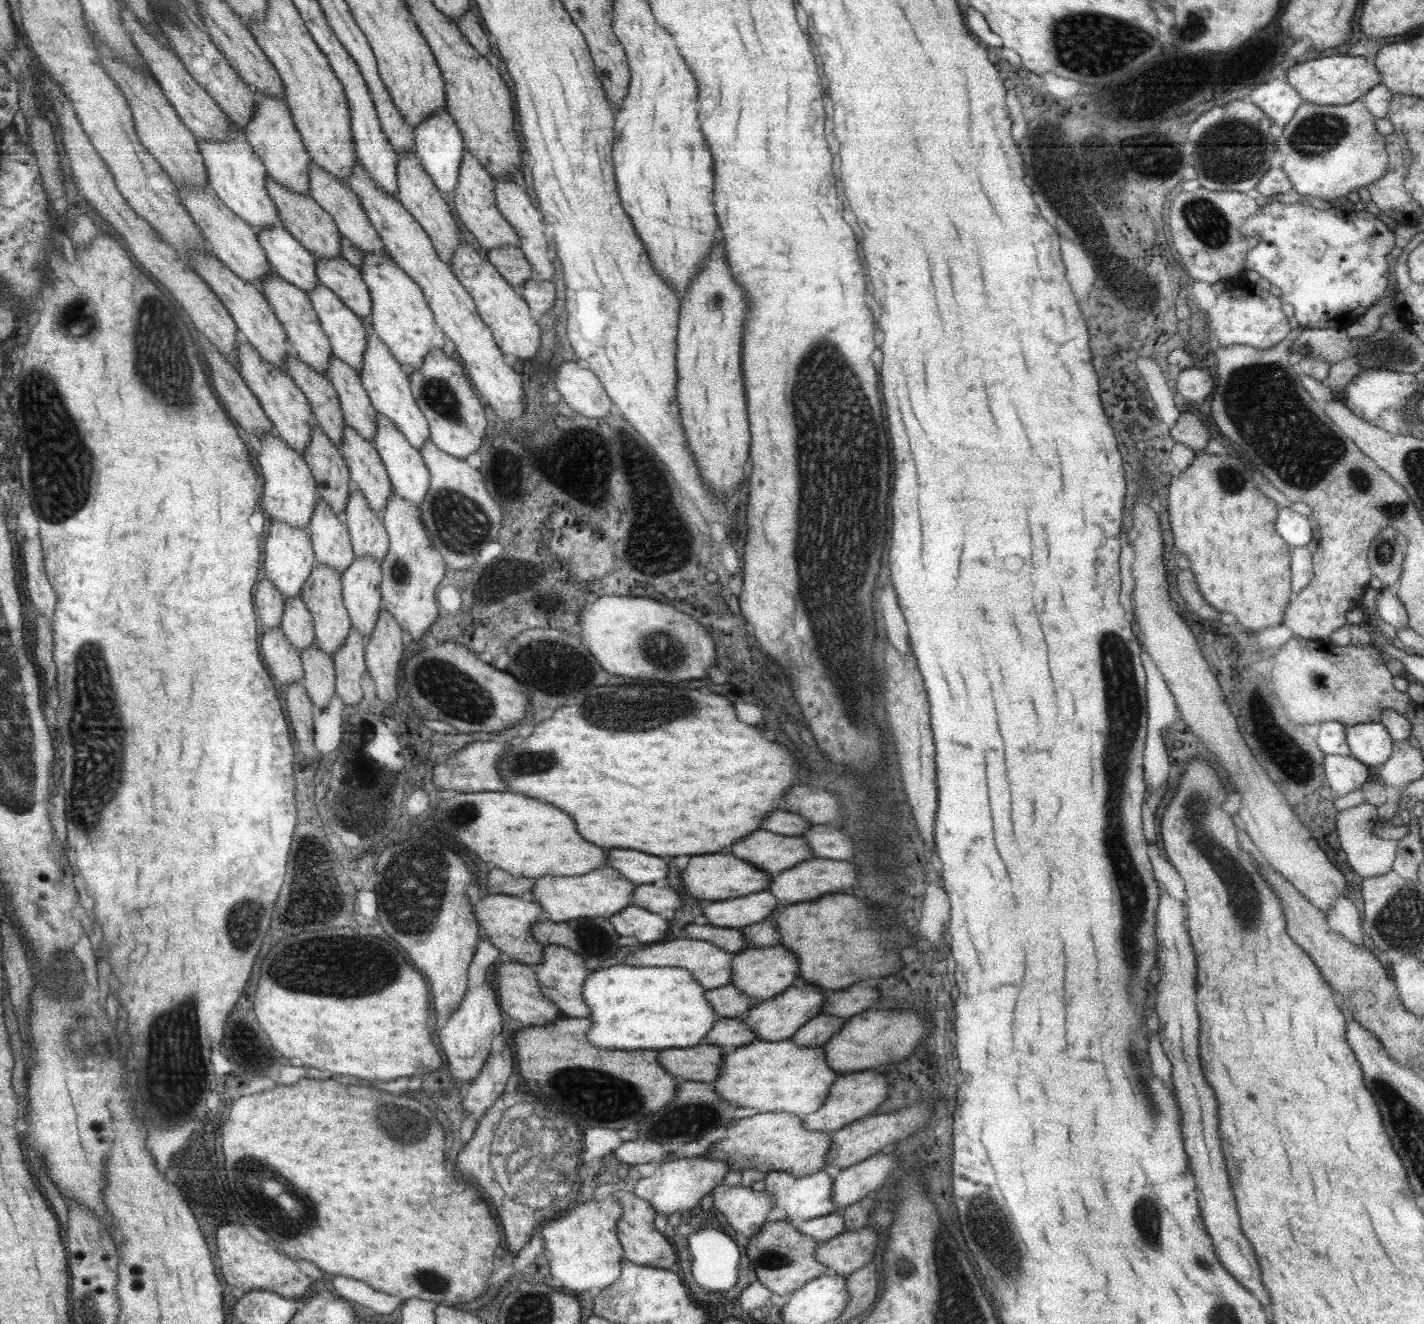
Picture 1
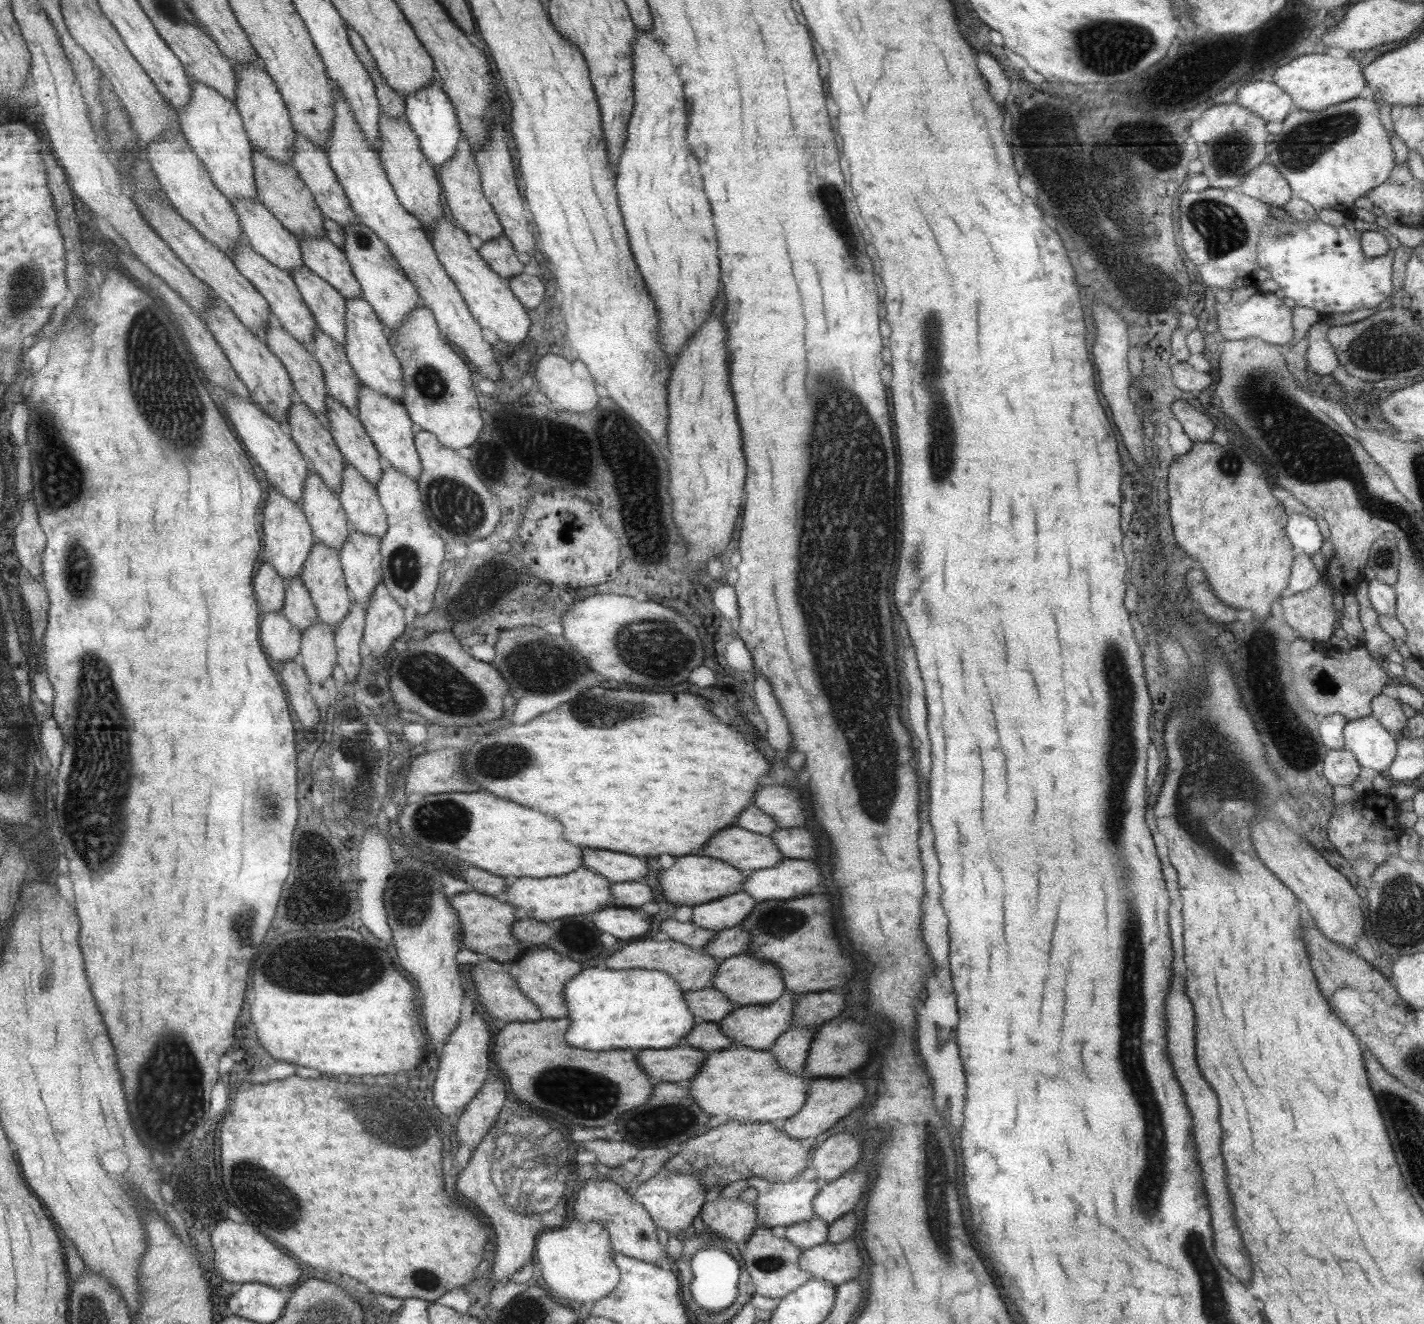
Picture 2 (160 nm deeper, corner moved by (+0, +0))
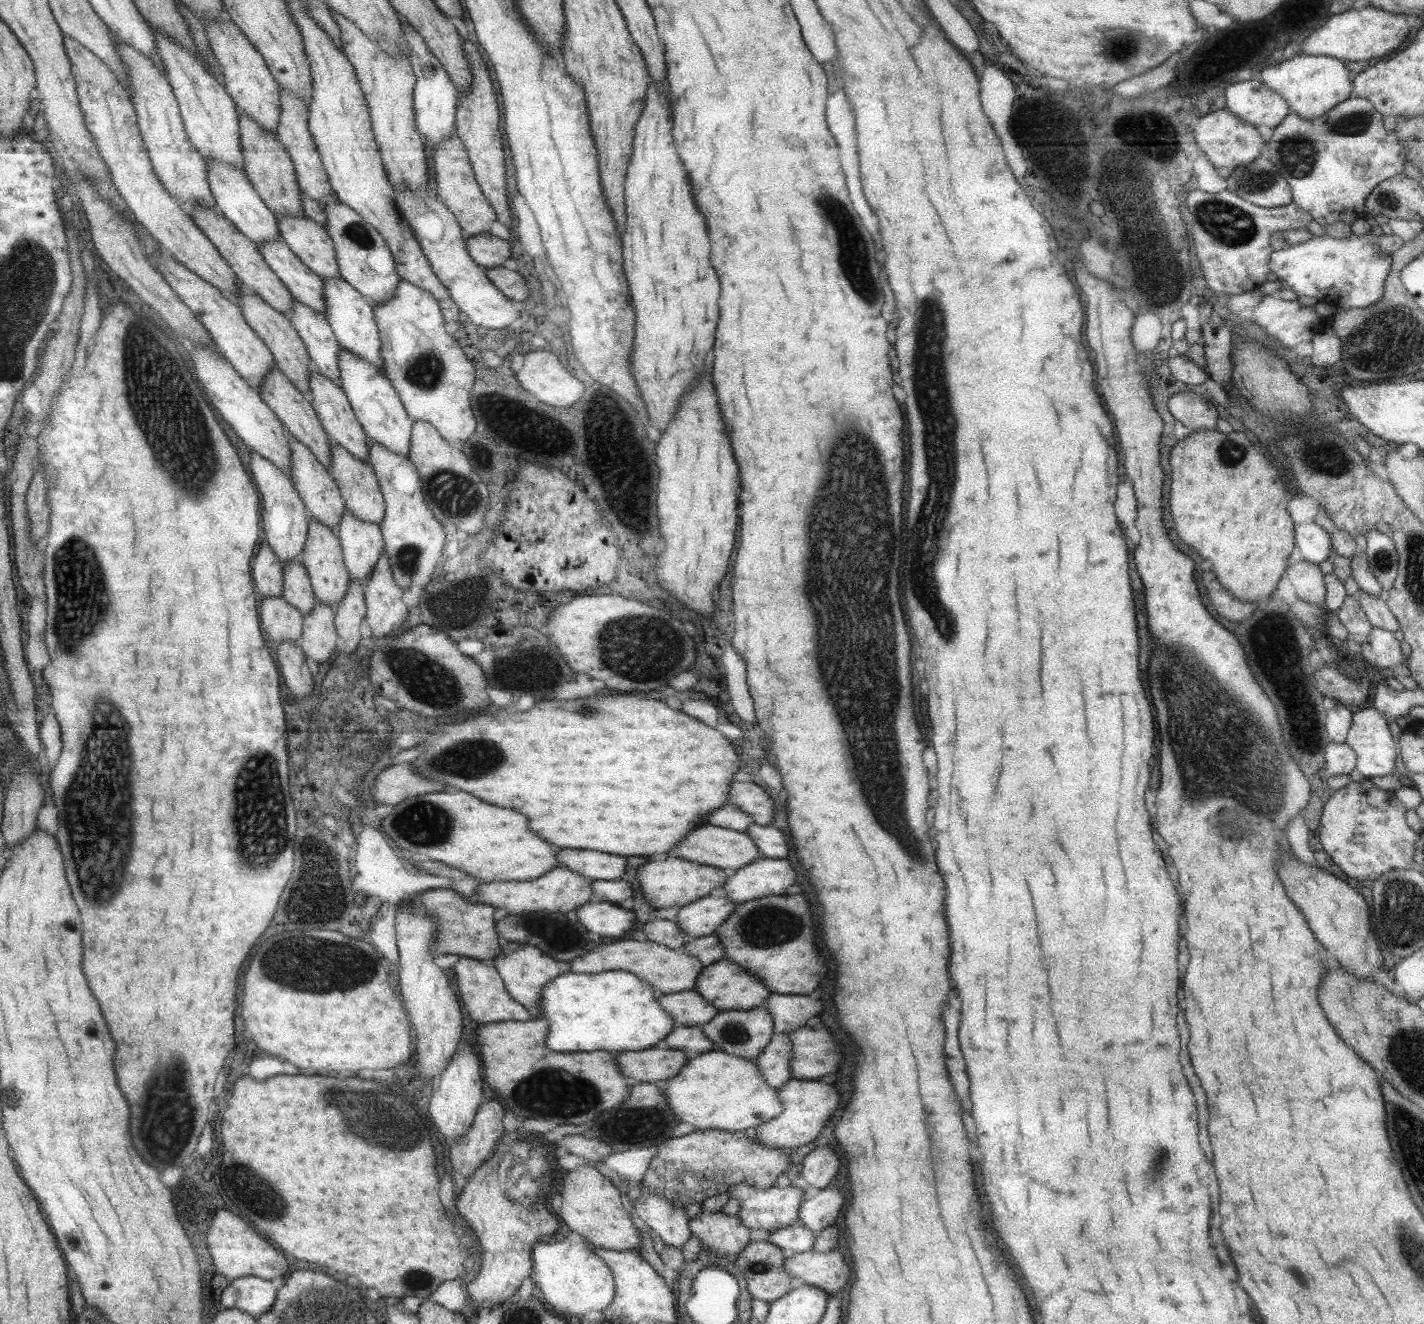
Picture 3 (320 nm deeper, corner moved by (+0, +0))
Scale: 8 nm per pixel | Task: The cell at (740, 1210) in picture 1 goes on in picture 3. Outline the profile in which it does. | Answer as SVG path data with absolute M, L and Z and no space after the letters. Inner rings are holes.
M700 1212L687 1221L691 1237L702 1243L720 1258L738 1255L750 1242L749 1228L743 1226L738 1215L717 1212Z

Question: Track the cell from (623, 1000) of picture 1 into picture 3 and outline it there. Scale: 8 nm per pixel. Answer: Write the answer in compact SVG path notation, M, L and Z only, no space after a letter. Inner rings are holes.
M611 970L606 972L599 972L596 974L584 974L565 972L559 976L555 976L548 983L542 986L540 997L538 1000L538 1016L533 1018L543 1018L547 1021L547 1034L544 1036L544 1045L553 1052L591 1052L591 1051L607 1051L607 1052L623 1052L623 1051L640 1051L658 1046L662 1038L669 1034L669 1031L675 1027L672 1018L659 1006L656 996L659 995L655 990L639 980L638 976L633 975L631 972L624 972L621 970Z

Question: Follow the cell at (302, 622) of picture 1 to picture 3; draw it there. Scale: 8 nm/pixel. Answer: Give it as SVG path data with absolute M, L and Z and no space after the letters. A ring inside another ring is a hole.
M293 558L282 563L282 592L283 597L302 616L306 615L317 602L313 594L310 580L300 558Z

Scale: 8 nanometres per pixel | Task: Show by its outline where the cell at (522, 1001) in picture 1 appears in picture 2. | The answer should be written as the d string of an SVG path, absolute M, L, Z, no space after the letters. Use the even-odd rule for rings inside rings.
M487 959L471 965L469 976L479 1010L487 1019L497 1019L504 1024L509 1021L536 1021L542 1018L539 1009L519 990L517 983L509 976L509 963Z

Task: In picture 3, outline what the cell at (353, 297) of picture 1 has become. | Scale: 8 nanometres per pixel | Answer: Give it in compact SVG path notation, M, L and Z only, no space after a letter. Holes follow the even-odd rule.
M277 216L279 237L316 276L339 279L333 241L317 222L304 216Z

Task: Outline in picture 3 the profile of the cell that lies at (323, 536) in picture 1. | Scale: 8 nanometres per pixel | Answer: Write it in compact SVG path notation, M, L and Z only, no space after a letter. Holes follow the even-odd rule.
M289 436L288 447L290 469L287 475L291 479L299 498L303 501L307 514L310 518L318 520L331 530L335 530L345 510L344 500L341 498L336 482L328 470L312 455L312 452L295 437Z

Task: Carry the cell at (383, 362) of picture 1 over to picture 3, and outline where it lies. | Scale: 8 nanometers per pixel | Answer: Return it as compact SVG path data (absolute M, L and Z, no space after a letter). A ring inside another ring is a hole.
M341 278L320 279L324 296L324 317L340 347L351 354L359 355L361 359L365 359L367 363L376 366L382 372L382 360L379 358L379 335L377 325L373 320L371 302Z

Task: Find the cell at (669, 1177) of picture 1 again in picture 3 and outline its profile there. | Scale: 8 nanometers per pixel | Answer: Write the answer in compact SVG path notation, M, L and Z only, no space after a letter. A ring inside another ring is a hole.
M642 1194L635 1200L632 1214L639 1217L659 1238L664 1246L682 1248L691 1238L685 1206L673 1206L663 1195Z

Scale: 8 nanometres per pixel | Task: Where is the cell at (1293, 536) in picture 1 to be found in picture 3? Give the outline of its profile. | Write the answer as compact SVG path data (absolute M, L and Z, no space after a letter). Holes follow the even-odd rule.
M1314 522L1294 525L1294 546L1307 562L1317 565L1329 559L1331 548L1329 534Z

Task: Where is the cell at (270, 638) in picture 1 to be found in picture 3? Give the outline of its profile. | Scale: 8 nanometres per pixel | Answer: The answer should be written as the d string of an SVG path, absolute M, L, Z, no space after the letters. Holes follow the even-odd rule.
M262 597L258 607L259 624L267 641L295 642L302 631L302 614L283 597Z

